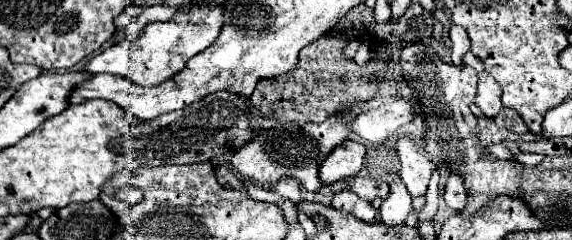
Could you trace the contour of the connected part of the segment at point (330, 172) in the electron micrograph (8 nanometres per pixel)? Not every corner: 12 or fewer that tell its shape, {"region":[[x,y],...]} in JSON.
{"region":[[362,143],[336,145],[318,167],[322,185],[356,177],[366,149]]}

